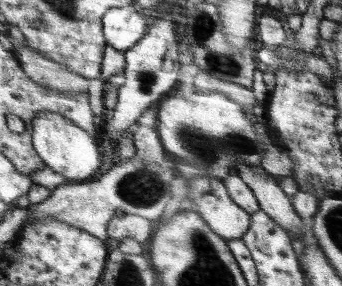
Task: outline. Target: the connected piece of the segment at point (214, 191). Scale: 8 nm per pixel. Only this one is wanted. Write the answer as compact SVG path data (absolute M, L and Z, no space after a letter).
M209 176L193 177L189 181L189 185L191 185L190 193L193 193L195 197L195 209L193 210L202 215L207 226L215 234L225 237L227 240L234 240L240 239L250 230L250 225L252 224L251 215L230 199L226 185L221 179Z

